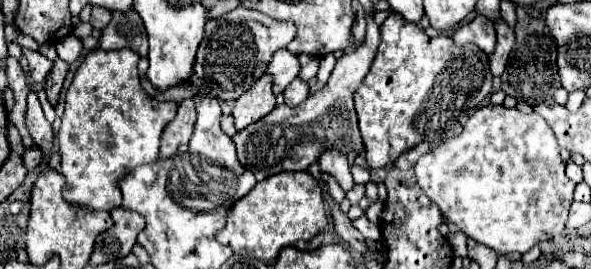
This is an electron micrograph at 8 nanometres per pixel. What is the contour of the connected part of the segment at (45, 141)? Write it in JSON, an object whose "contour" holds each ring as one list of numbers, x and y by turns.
{"contour":[[31,83,29,85,29,97,27,97,27,127,35,139,35,143,41,147,41,151,45,155,51,153,51,147,53,147,53,127,51,123,45,119,43,111,41,111,41,103,37,99,37,91,39,91,39,85,37,83]]}

